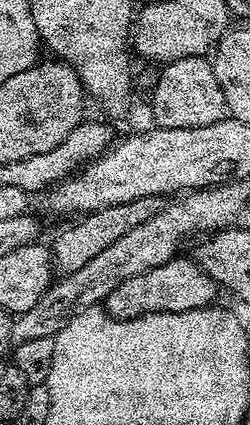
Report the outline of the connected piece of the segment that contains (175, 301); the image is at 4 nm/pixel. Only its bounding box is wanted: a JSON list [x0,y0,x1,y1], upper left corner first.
[105,257,217,319]

